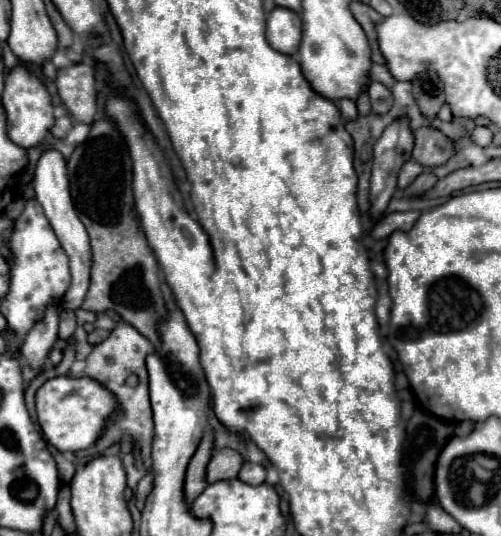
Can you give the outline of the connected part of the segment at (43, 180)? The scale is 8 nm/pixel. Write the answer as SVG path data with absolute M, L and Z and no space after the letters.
M46 151L42 153L38 165L36 165L36 171L34 171L34 191L36 191L36 199L38 203L42 205L44 213L46 213L46 219L50 221L64 253L68 255L70 259L70 287L68 291L64 293L60 305L64 309L80 309L82 301L84 301L84 295L90 287L90 267L92 267L92 247L90 247L90 239L88 239L88 231L86 227L80 223L76 211L74 211L74 205L72 205L72 197L70 197L70 189L68 189L68 177L66 177L66 161L64 157L58 153L58 151Z

